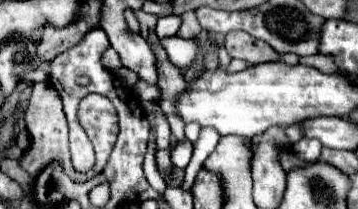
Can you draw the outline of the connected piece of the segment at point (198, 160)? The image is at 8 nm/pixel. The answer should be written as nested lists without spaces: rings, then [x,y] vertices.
[[[201,128],[201,136],[199,136],[199,140],[197,140],[197,144],[195,144],[193,158],[191,158],[189,166],[185,168],[185,180],[183,180],[183,184],[181,184],[181,190],[185,190],[185,192],[191,190],[197,172],[201,170],[205,158],[215,150],[217,142],[219,142],[219,134],[217,134],[213,128]]]

